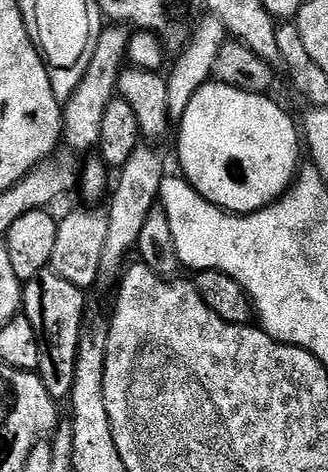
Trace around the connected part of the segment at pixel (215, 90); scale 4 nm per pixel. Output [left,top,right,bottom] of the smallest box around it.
[179,82,301,214]

